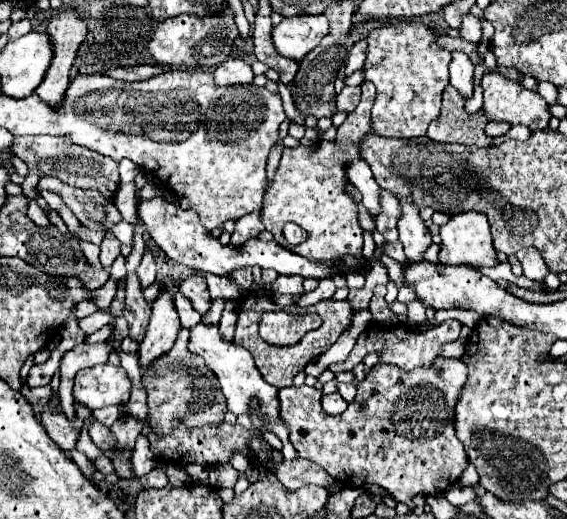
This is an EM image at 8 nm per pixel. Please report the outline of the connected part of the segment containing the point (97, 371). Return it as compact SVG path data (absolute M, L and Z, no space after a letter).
M95 365L91 369L81 369L73 377L73 399L77 405L87 409L99 409L109 405L119 405L129 401L131 383L123 367L115 365Z

